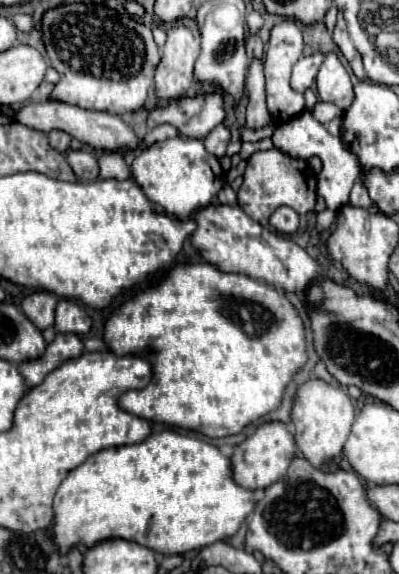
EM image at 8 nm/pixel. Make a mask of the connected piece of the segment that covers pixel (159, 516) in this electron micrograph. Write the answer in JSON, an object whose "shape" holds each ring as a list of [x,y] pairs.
{"shape":[[[165,430],[161,434],[151,434],[139,444],[105,448],[89,456],[81,466],[71,470],[59,486],[53,510],[53,534],[57,534],[61,550],[69,550],[69,546],[75,544],[85,544],[89,548],[105,538],[125,538],[159,554],[185,554],[233,536],[255,510],[255,500],[253,490],[241,488],[233,480],[231,458],[223,456],[217,446]]]}

